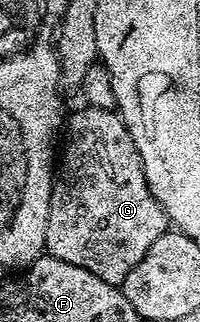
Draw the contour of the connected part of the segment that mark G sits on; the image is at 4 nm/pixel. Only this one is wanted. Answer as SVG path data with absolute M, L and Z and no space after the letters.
M90 105L80 108L68 114L63 129L63 148L47 215L45 253L84 267L91 275L119 287L131 267L147 255L151 243L167 231L167 218L147 187L139 147L135 147L121 114Z

